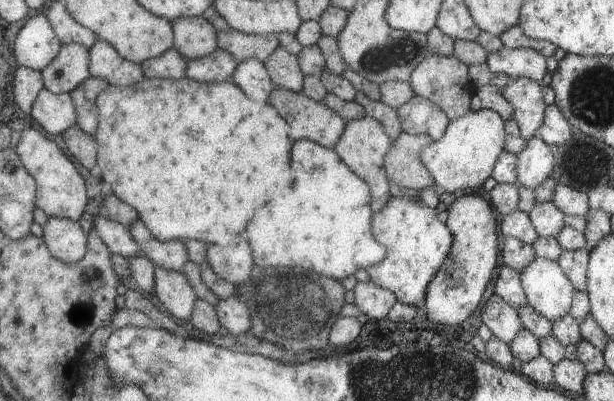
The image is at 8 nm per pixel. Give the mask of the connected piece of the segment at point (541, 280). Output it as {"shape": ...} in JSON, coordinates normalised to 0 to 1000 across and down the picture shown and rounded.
{"shape":[[[873,641],[847,686],[860,761],[873,781],[899,803],[928,786],[940,721],[907,651]]]}

